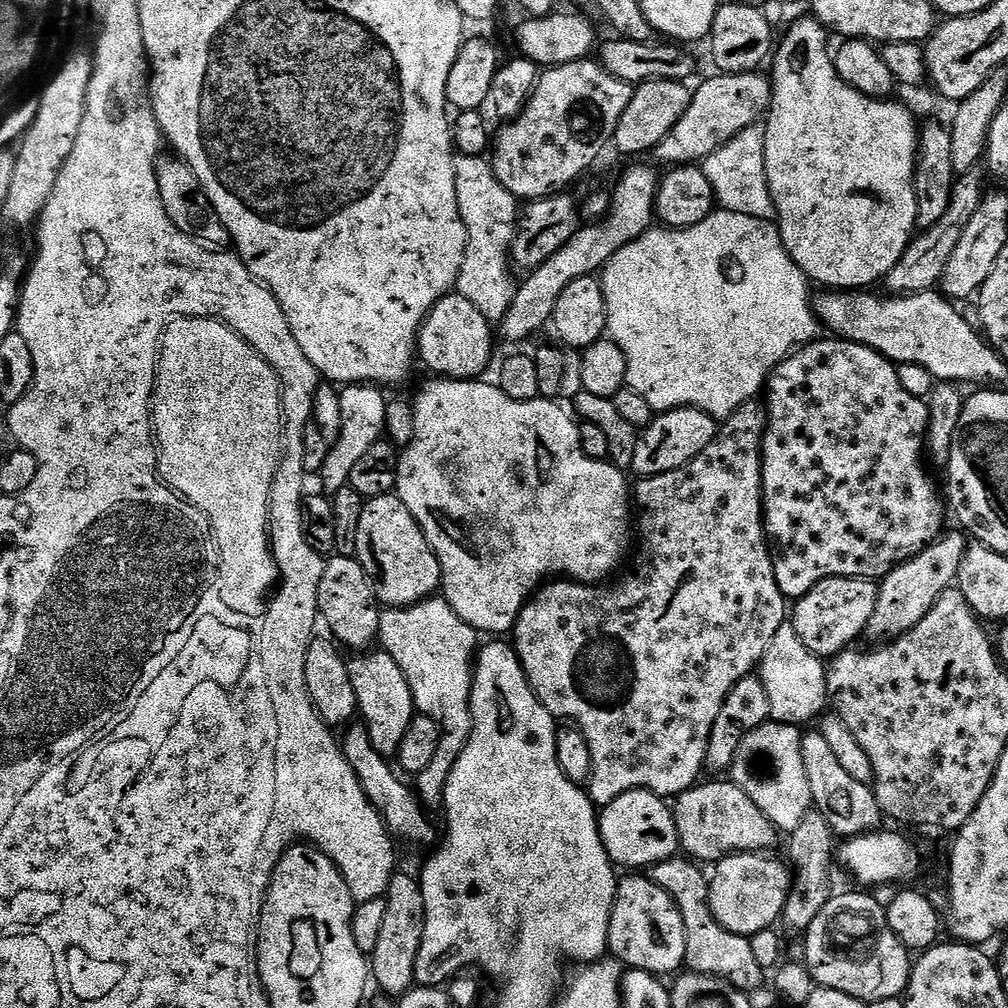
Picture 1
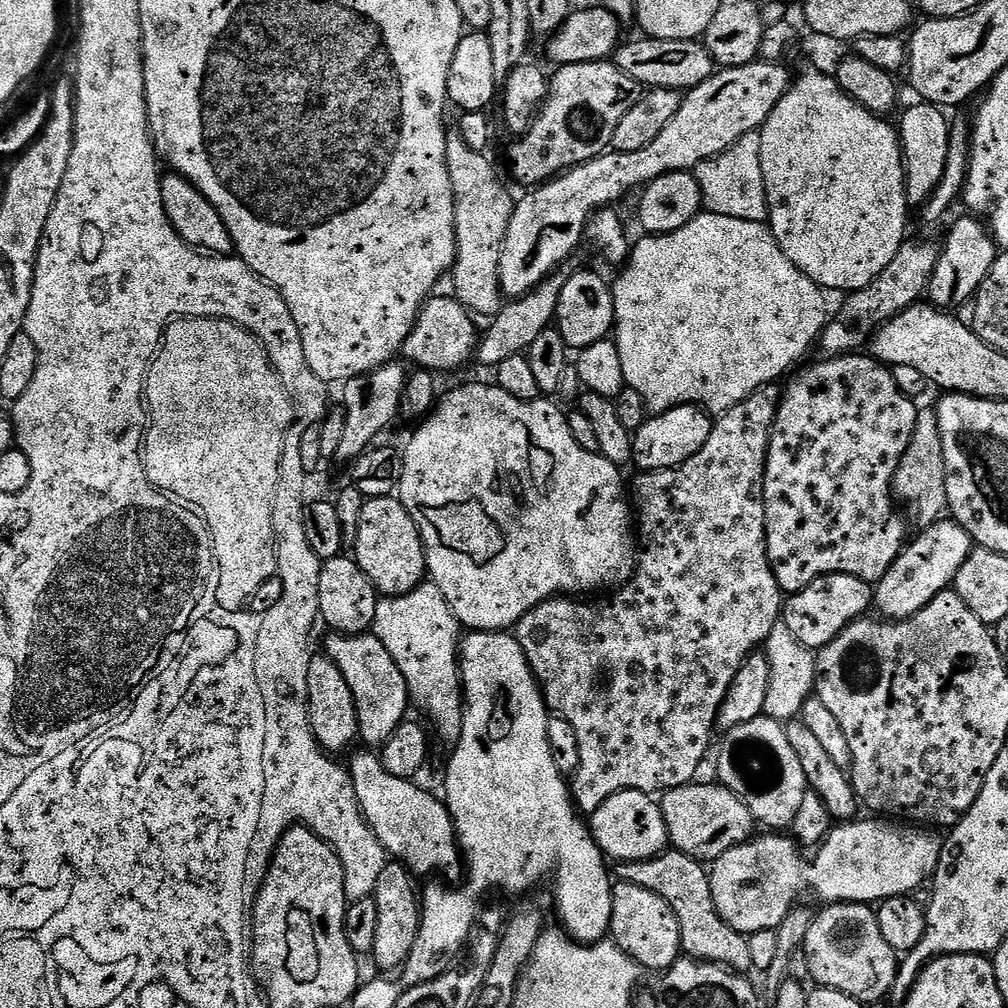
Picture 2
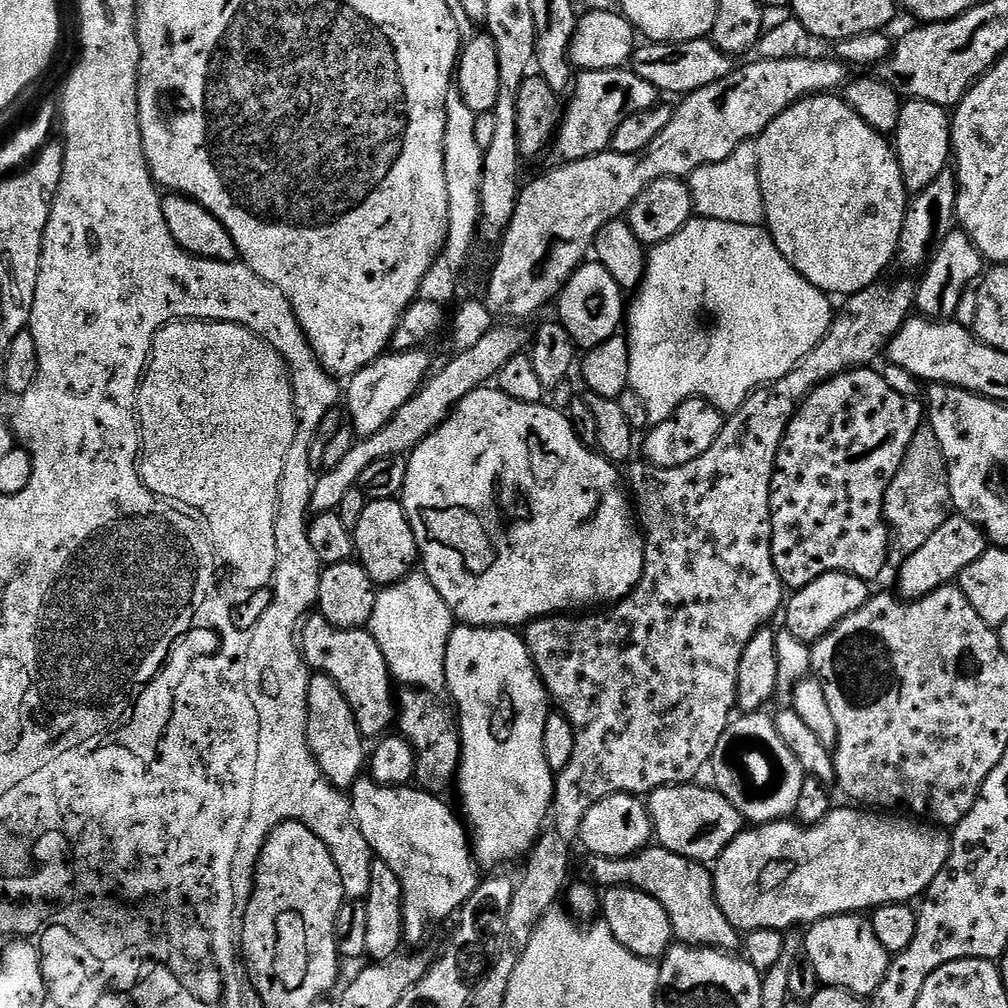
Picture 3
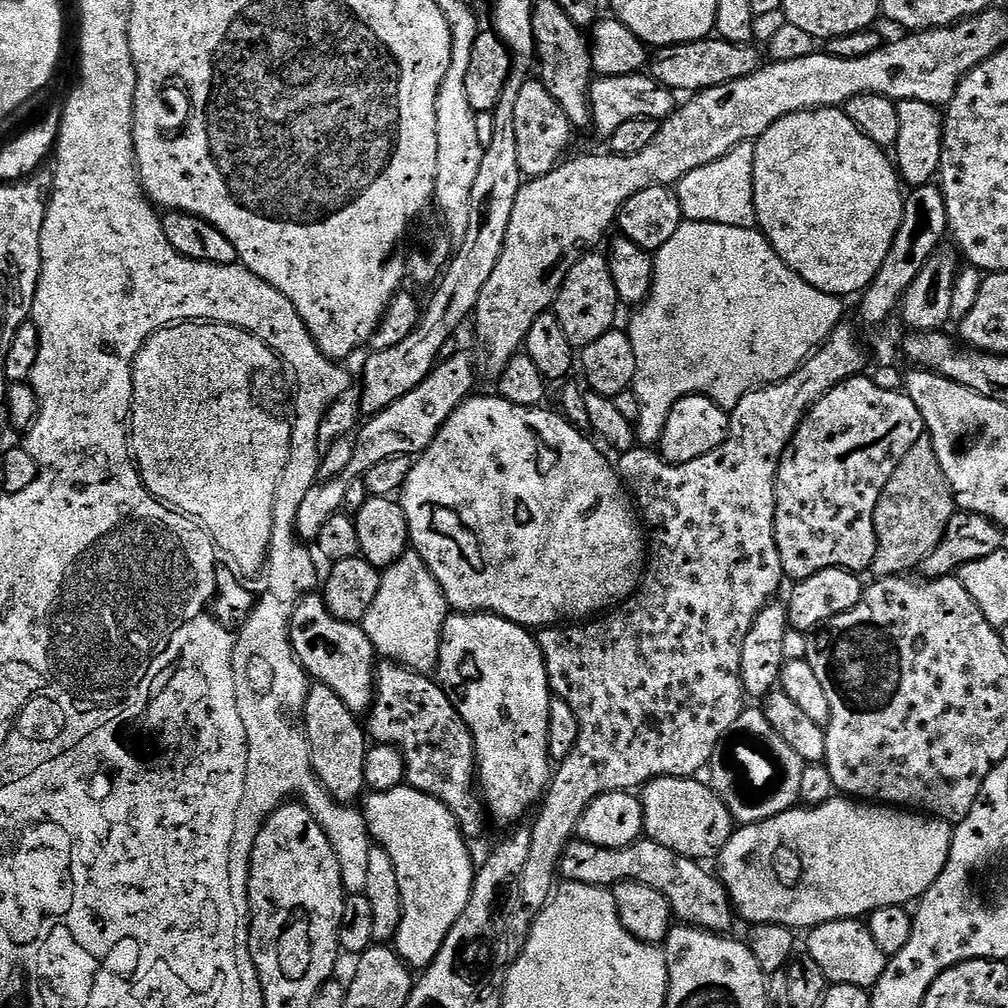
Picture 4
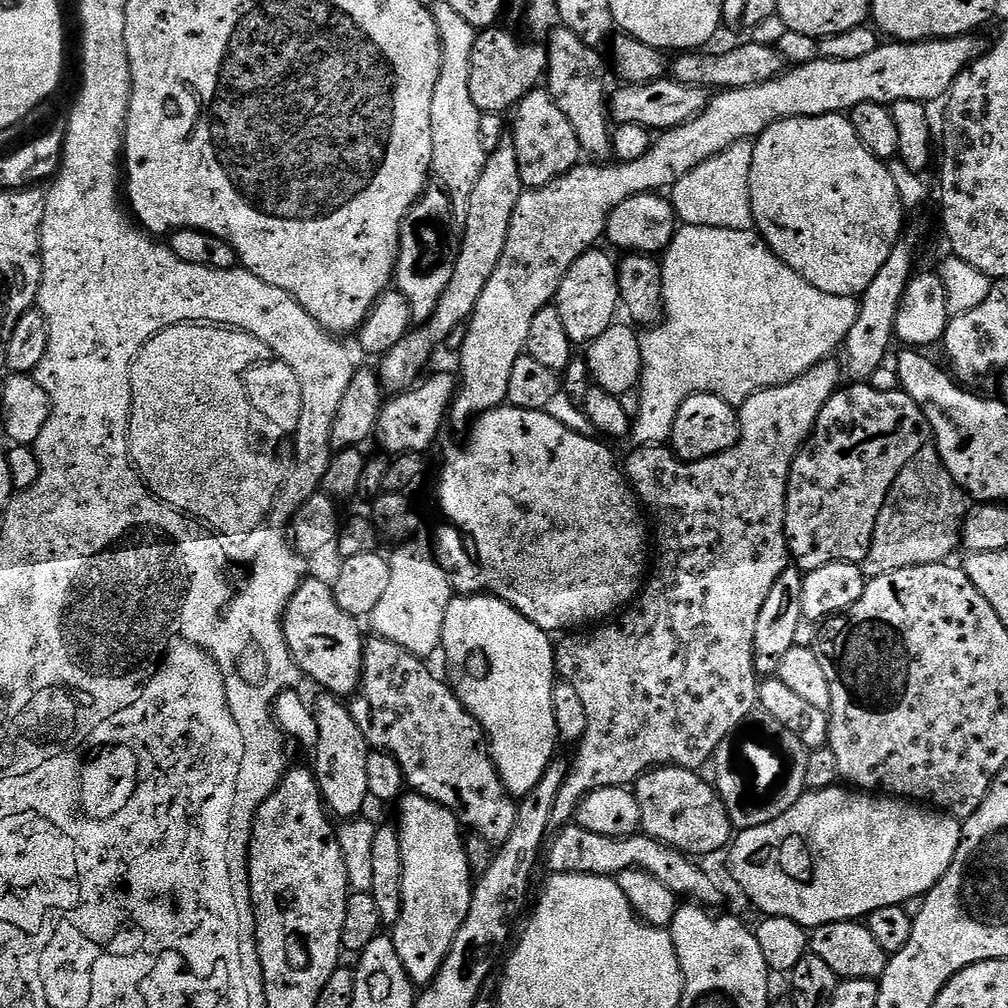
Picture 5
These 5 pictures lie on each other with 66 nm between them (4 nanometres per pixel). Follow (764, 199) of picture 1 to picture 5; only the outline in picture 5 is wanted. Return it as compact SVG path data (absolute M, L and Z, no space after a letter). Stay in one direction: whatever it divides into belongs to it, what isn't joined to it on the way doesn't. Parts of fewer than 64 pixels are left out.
M739 140L734 142L720 154L702 162L700 166L694 166L690 174L686 174L677 184L670 189L672 209L676 211L676 219L681 225L710 226L722 230L746 230L753 231L752 207L750 206L750 166L754 158L755 143L752 140Z

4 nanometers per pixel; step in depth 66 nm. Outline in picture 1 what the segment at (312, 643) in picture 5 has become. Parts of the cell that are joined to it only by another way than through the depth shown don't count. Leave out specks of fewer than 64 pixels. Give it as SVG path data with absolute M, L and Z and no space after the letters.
M364 650L353 656L356 657L348 660L348 669L350 682L354 682L359 719L368 727L374 750L378 750L382 757L395 757L406 726L410 726L412 717L417 715L406 674L398 670L398 662L394 662L394 658L390 658L390 654L383 650Z

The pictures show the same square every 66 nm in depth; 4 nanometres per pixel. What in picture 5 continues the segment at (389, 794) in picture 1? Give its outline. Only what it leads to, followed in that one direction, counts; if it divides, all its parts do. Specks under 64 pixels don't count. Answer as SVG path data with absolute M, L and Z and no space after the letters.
M415 794L405 795L399 804L398 843L402 862L400 916L391 925L390 935L409 980L413 985L427 986L438 974L458 930L468 916L474 869L468 863L465 843L460 842L462 825L456 819L456 813Z

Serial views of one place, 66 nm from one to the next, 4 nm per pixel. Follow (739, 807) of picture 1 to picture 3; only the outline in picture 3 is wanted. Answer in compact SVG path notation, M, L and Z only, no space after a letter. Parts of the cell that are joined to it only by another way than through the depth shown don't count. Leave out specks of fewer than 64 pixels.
M696 782L671 784L654 790L646 800L648 813L652 816L654 840L659 847L670 850L674 854L682 854L691 860L714 862L722 854L722 850L726 850L726 846L734 842L734 838L745 827L746 821L740 815L740 811L721 792L717 792L715 787L699 788L698 785L699 783Z

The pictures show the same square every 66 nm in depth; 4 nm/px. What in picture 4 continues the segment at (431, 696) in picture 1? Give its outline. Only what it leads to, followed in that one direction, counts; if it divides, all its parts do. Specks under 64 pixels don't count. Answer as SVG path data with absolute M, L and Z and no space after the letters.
M409 550L402 558L383 569L378 586L378 598L374 598L374 606L370 606L370 610L365 614L362 627L384 660L403 664L404 667L413 668L416 672L432 674L437 671L440 663L440 639L449 615L448 600L444 596L442 586L438 586L434 574L430 574L423 558L415 550Z

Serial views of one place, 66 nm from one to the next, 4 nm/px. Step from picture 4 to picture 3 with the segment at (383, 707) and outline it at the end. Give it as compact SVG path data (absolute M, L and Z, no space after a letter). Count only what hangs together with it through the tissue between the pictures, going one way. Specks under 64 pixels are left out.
M405 687L403 691L398 696L398 732L416 747L415 783L433 794L443 793L443 788L457 779L460 770L462 739L457 717L435 692L410 687Z

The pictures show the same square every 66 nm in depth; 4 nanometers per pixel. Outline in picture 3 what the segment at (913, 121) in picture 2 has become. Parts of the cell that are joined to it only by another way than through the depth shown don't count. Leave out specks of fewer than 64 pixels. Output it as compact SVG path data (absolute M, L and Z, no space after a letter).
M905 99L901 103L900 113L898 114L898 126L894 133L894 147L898 166L902 170L902 182L908 187L909 193L915 194L926 190L926 186L930 186L930 182L934 182L934 178L938 178L938 174L949 171L950 161L953 159L952 122L949 109L938 106L934 102Z

